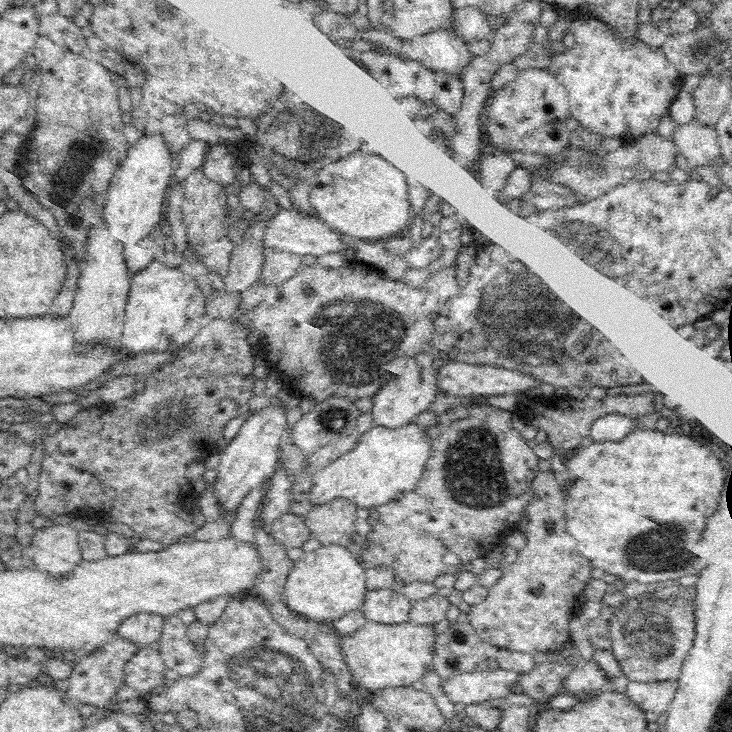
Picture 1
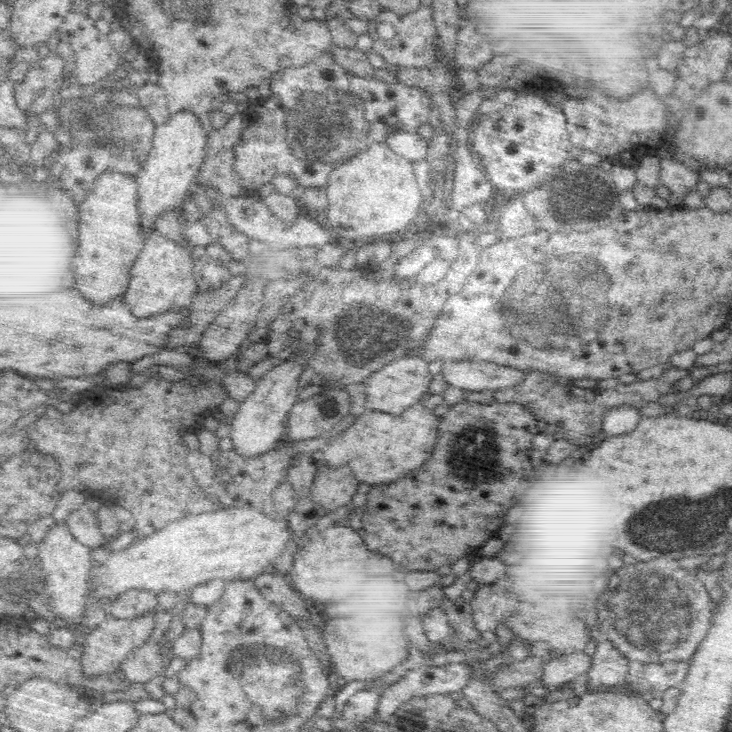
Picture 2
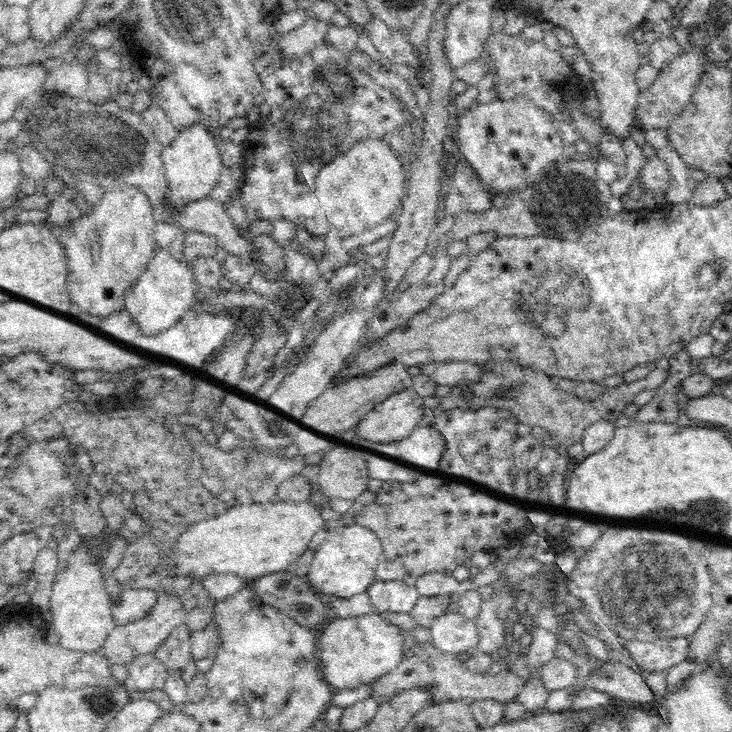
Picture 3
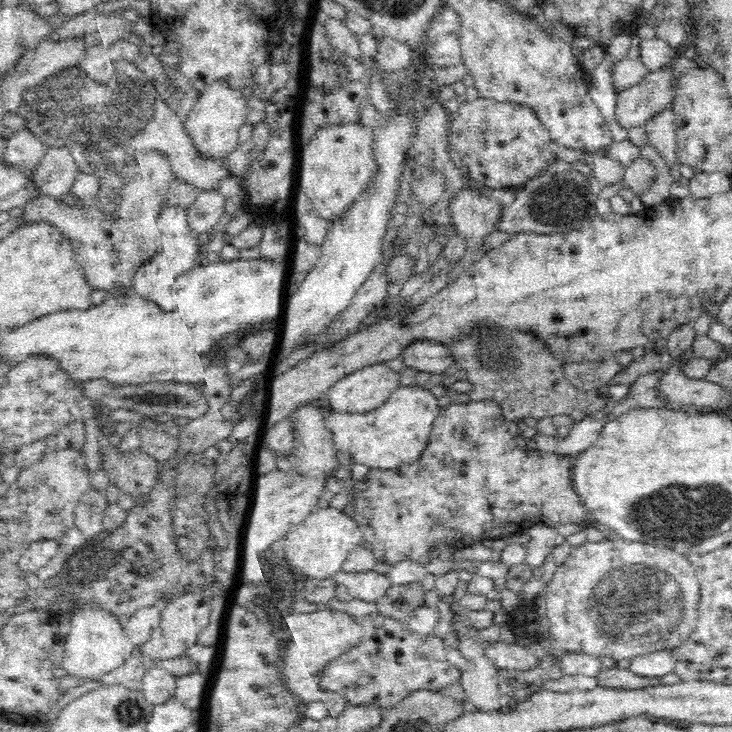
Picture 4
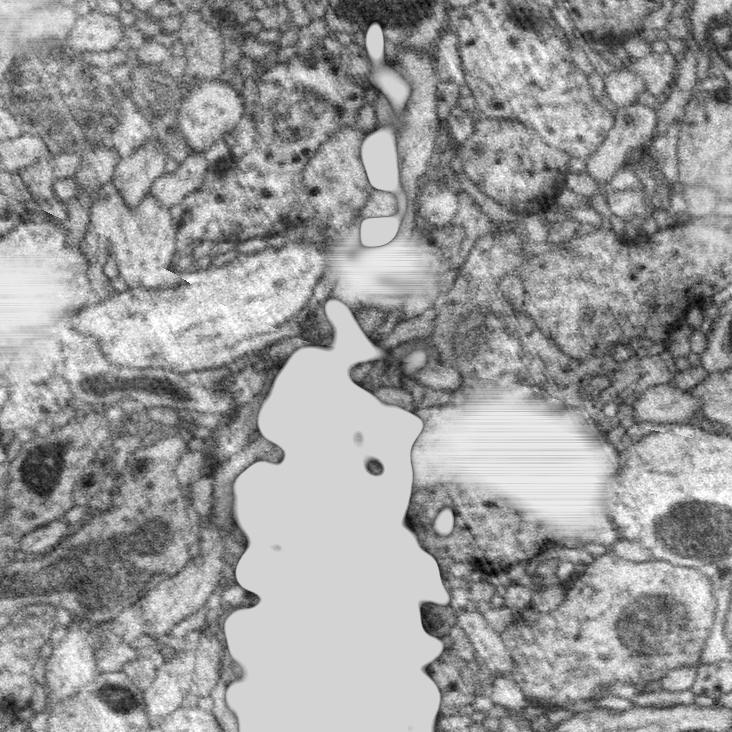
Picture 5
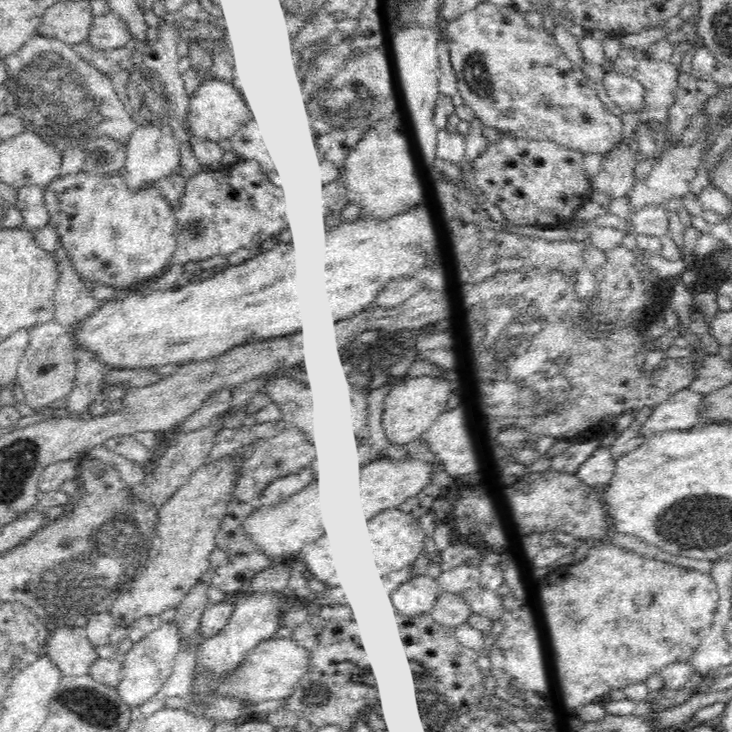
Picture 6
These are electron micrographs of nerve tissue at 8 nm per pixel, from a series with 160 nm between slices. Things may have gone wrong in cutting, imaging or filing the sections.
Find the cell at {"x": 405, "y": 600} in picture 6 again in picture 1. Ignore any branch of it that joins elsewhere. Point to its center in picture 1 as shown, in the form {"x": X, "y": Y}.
{"x": 384, "y": 606}

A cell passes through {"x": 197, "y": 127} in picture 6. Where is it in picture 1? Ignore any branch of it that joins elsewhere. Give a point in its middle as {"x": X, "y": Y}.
{"x": 134, "y": 203}

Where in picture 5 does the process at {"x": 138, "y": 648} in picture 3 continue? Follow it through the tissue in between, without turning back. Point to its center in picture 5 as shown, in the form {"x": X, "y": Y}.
{"x": 164, "y": 609}

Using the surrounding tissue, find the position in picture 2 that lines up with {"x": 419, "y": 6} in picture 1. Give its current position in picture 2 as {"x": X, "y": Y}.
{"x": 413, "y": 32}

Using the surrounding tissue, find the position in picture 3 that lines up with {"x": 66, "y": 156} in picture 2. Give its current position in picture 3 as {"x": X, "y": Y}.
{"x": 69, "y": 180}

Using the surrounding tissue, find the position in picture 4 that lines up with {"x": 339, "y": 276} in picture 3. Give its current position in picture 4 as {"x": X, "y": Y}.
{"x": 314, "y": 238}

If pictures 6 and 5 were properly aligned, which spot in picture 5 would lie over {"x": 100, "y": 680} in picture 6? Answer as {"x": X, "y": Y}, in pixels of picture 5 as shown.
{"x": 132, "y": 680}

